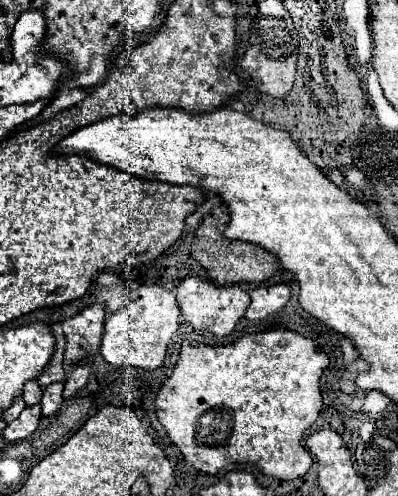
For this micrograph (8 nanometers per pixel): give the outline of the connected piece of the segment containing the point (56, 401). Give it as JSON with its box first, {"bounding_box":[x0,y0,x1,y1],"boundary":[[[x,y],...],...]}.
{"bounding_box":[42,383,64,417],"boundary":[[[52,383],[44,389],[44,395],[42,395],[42,415],[48,417],[52,413],[56,413],[62,405],[62,389],[64,389],[64,383]]]}

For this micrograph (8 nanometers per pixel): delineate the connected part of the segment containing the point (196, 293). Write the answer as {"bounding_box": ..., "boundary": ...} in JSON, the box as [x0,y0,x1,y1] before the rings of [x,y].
{"bounding_box":[176,277,250,335],"boundary":[[[186,277],[178,287],[176,287],[176,297],[180,311],[184,315],[184,321],[190,323],[196,329],[206,329],[214,335],[228,335],[234,331],[236,323],[240,317],[244,317],[248,305],[250,305],[250,295],[242,291],[240,287],[218,287],[208,283],[206,279],[200,277]]]}

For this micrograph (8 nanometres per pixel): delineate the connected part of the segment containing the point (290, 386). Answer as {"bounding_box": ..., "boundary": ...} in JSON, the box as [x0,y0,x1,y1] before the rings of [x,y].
{"bounding_box":[156,327,328,479],"boundary":[[[282,327],[244,335],[226,347],[184,343],[174,373],[158,393],[156,413],[170,441],[182,451],[184,459],[202,473],[216,475],[226,465],[252,463],[270,477],[296,479],[306,475],[312,465],[312,457],[302,447],[302,437],[320,415],[320,377],[326,367],[328,355],[312,339]]]}

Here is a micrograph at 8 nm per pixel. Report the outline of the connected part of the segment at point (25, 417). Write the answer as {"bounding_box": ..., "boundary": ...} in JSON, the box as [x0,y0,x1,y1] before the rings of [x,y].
{"bounding_box":[4,405,42,441],"boundary":[[[40,405],[26,407],[16,421],[8,423],[8,427],[4,429],[4,439],[6,439],[6,441],[26,439],[28,435],[32,435],[32,433],[38,429],[40,417],[42,417],[42,415],[40,415]]]}

